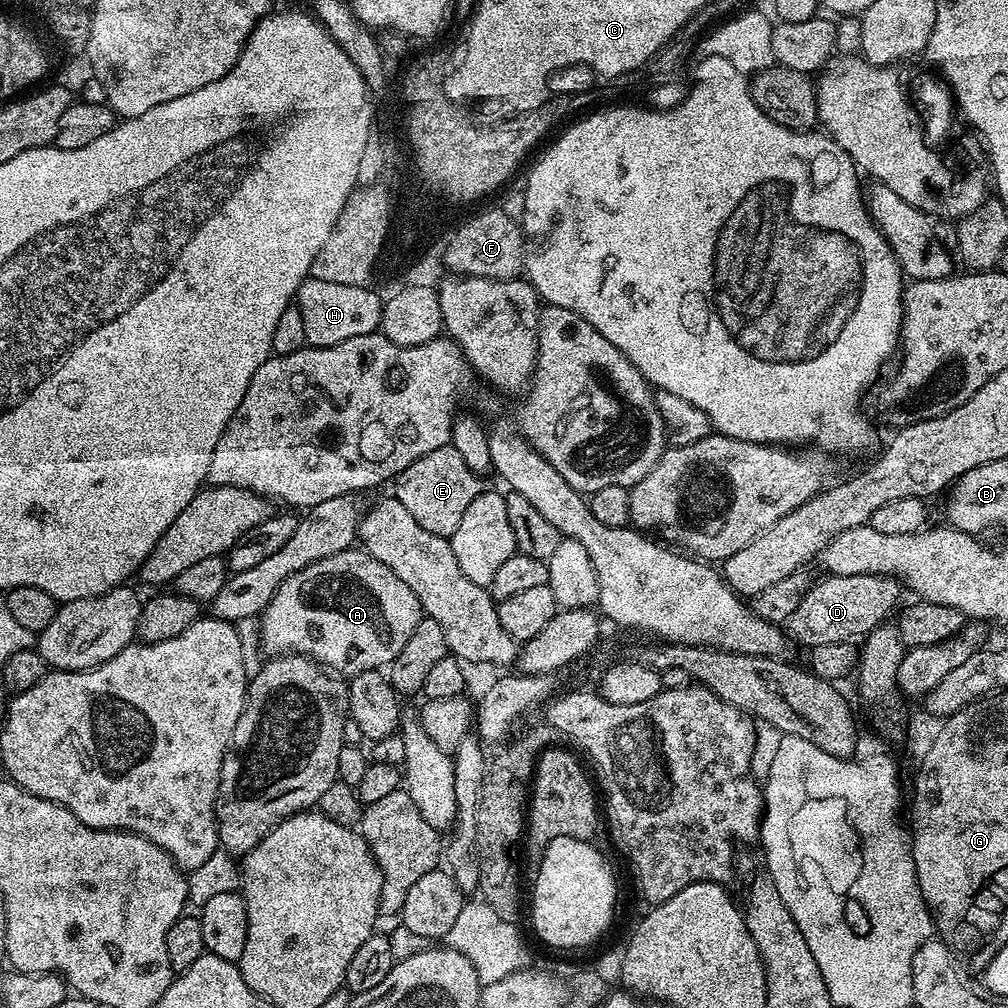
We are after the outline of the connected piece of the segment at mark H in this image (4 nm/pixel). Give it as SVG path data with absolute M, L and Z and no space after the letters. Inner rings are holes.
M322 278L308 279L298 286L294 307L302 314L308 344L313 348L338 346L346 338L377 331L380 326L381 297L376 297L368 286L338 286L338 282L322 282Z

